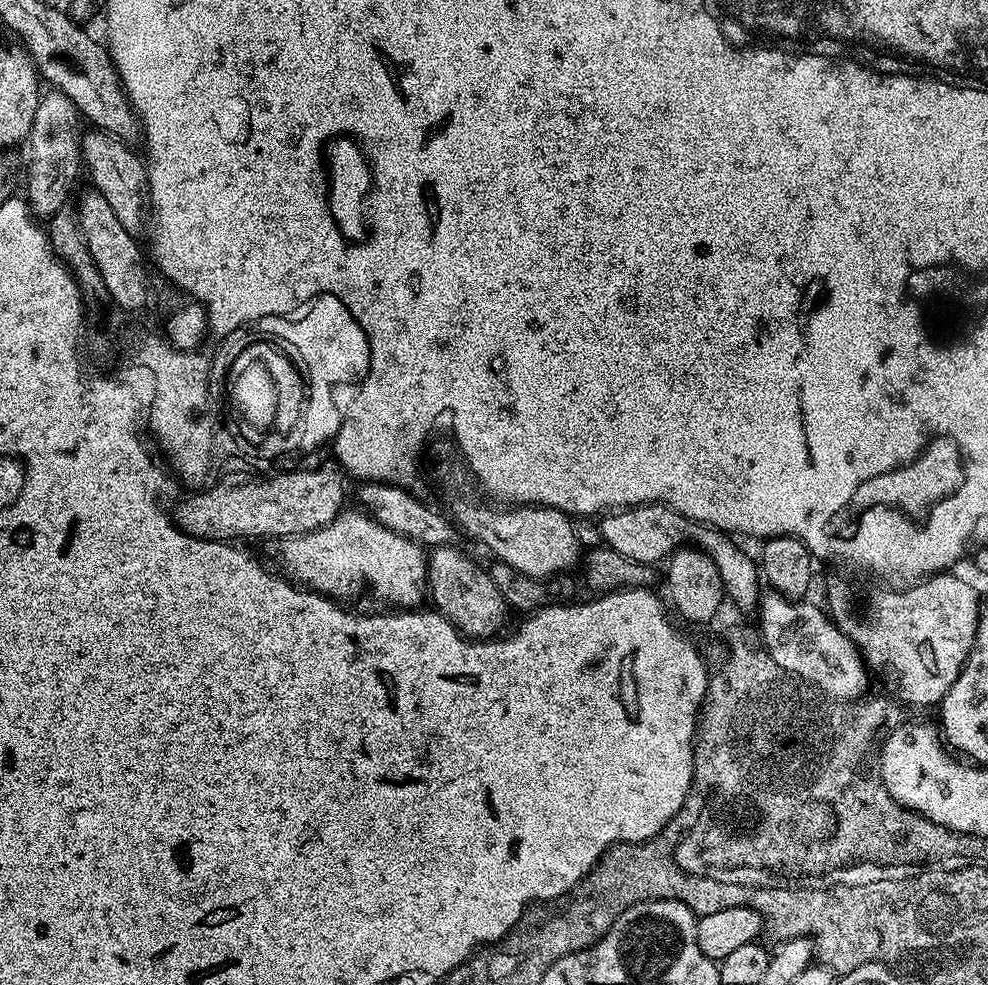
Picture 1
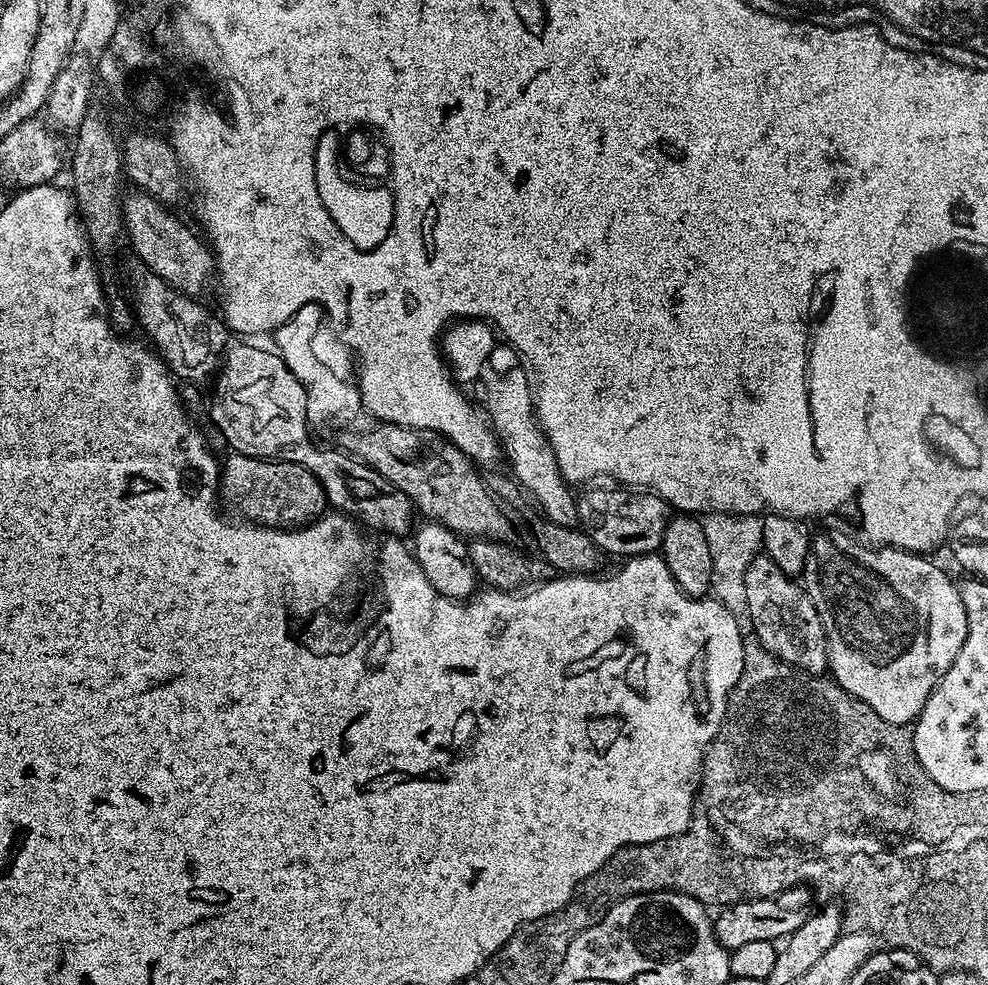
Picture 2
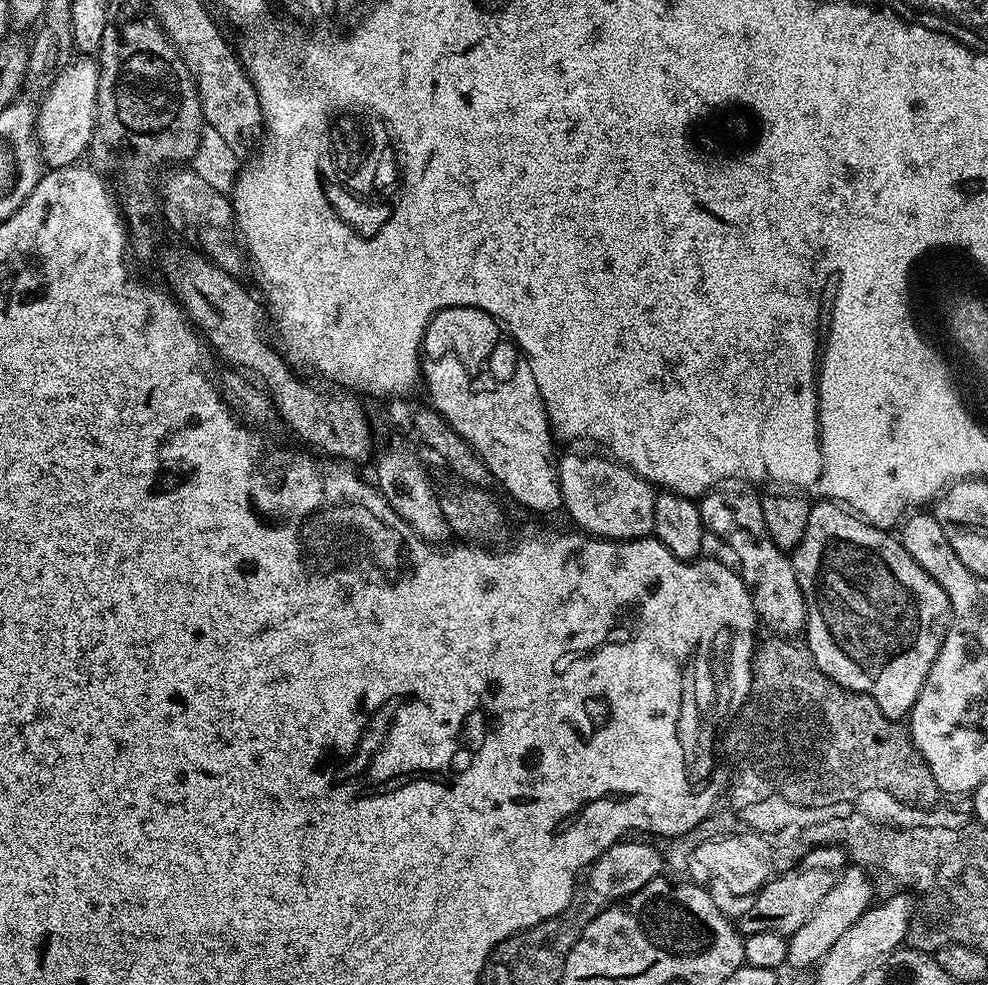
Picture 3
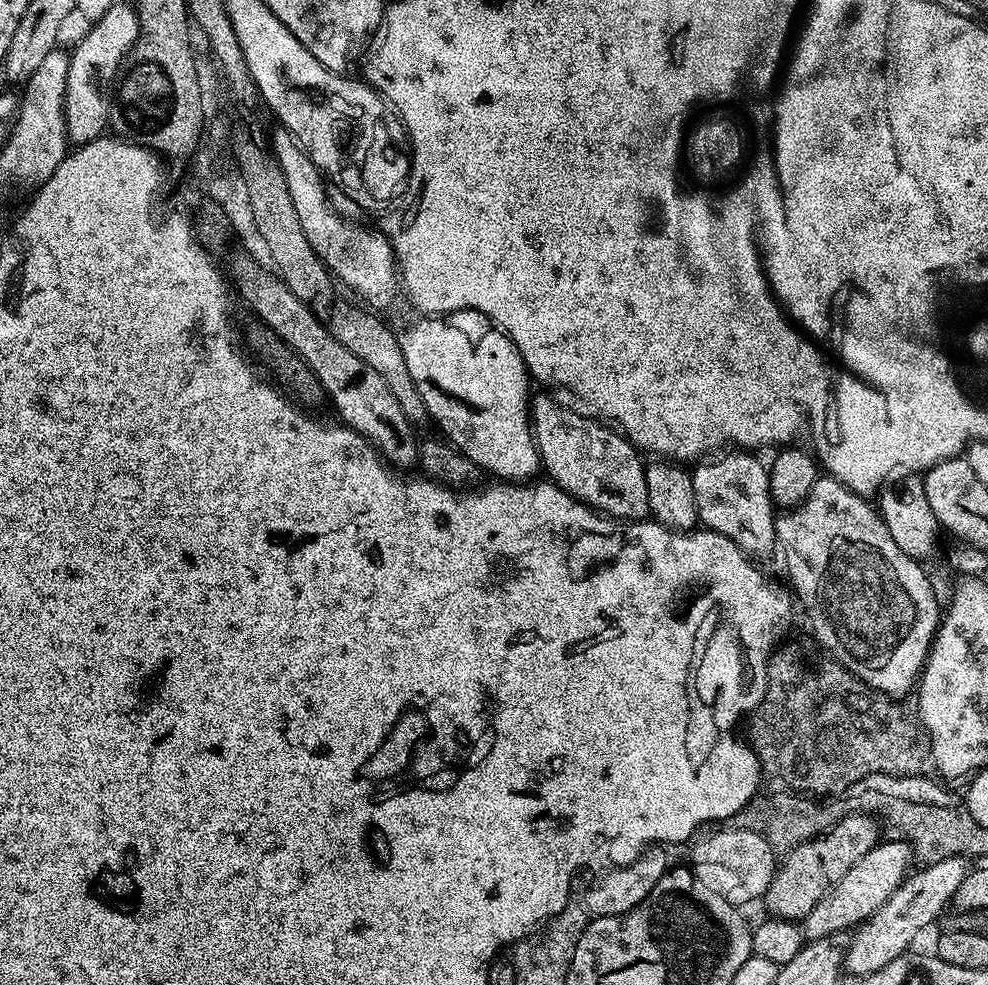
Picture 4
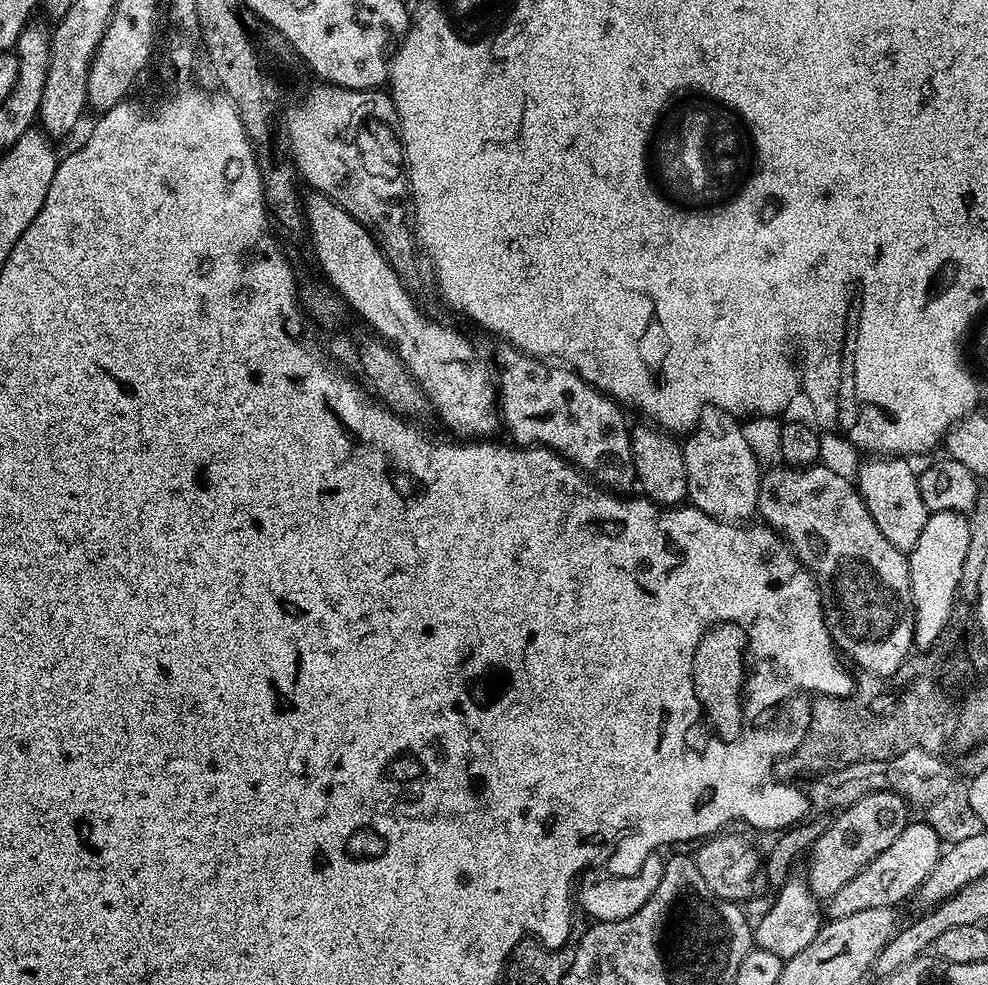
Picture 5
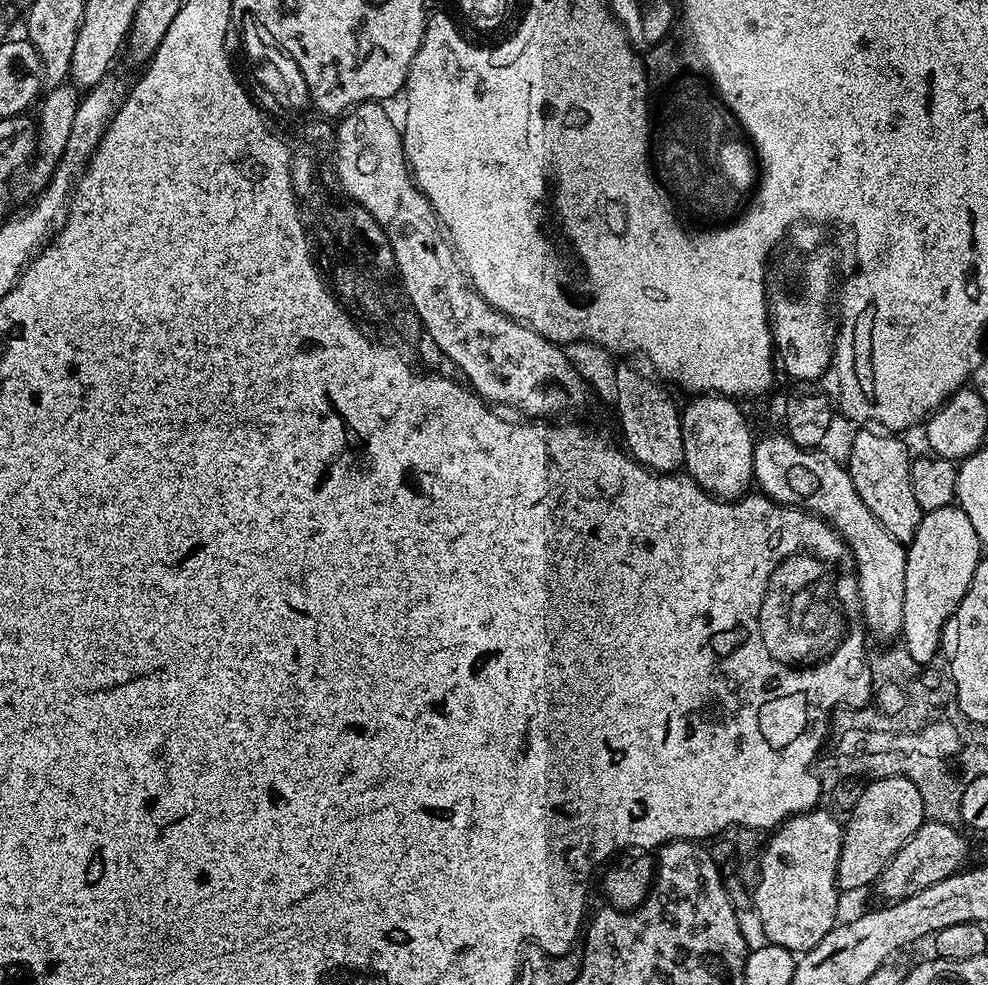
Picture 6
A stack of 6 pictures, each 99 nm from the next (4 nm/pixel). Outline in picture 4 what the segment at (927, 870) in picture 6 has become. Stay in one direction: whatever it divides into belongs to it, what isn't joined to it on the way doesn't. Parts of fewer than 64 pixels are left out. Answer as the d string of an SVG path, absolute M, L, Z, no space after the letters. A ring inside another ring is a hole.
M888 838L875 844L870 851L862 854L859 862L854 862L854 866L846 870L842 882L833 886L822 898L822 902L818 902L818 906L814 906L814 910L804 916L802 931L805 941L859 929L865 920L871 918L874 910L878 910L878 906L882 906L882 902L886 902L886 898L890 898L898 886L902 886L913 864L913 847L907 840Z

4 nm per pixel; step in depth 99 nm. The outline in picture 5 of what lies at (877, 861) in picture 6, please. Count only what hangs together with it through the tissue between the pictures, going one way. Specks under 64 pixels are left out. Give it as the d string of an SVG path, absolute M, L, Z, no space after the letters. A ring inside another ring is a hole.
M885 790L883 792L868 792L862 799L854 801L833 819L826 834L822 834L807 853L808 873L806 879L808 889L821 902L827 902L854 874L866 870L882 850L888 849L902 830L910 823L910 805L899 792Z

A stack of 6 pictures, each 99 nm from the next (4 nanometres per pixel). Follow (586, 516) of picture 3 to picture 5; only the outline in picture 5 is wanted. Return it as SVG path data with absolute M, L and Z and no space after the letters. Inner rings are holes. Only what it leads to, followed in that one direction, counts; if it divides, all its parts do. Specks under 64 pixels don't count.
M500 347L504 348L497 350L496 364L494 362L498 373L498 409L503 425L508 426L508 432L513 436L511 439L520 446L551 448L597 484L617 494L627 493L627 488L636 484L636 471L632 457L632 428L624 417L625 409L567 366L528 356L519 348Z

